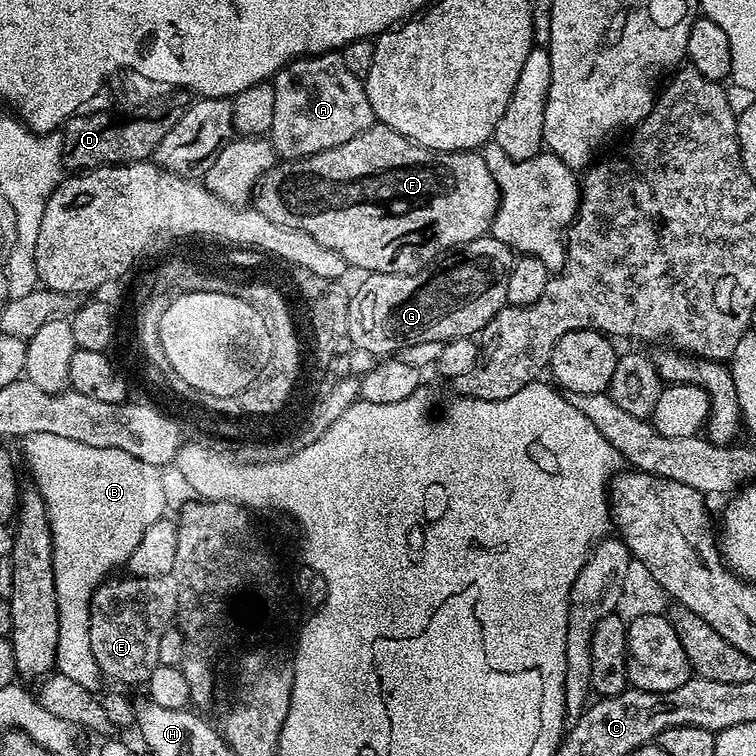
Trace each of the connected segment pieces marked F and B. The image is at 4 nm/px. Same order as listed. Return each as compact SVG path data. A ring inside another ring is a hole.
M373 122L362 134L354 134L350 142L342 142L342 146L334 146L330 150L322 150L313 156L307 156L301 160L280 160L276 162L258 185L258 207L270 222L278 222L278 226L290 226L294 230L306 230L310 238L322 242L326 250L334 250L334 254L342 254L342 258L349 266L362 267L370 273L382 274L410 274L417 272L419 268L432 263L454 248L461 247L474 238L485 235L492 227L492 219L500 205L500 191L498 184L494 182L494 176L490 174L490 168L486 166L483 155L479 151L471 152L435 152L429 148L422 148L419 144L413 144L410 138L398 134L390 126Z
M32 433L23 437L22 444L24 460L32 471L31 483L46 502L48 525L52 531L54 590L58 598L58 654L55 669L57 673L73 679L87 691L96 694L103 689L104 678L100 675L100 667L90 647L90 622L94 615L92 604L94 608L94 597L105 583L103 580L119 564L120 567L127 565L130 554L134 554L138 542L142 542L142 534L146 534L146 529L154 526L154 522L165 515L160 468L150 462L142 462L142 458L134 458L134 454L126 454L126 450L82 446L82 442L61 438L59 434Z

